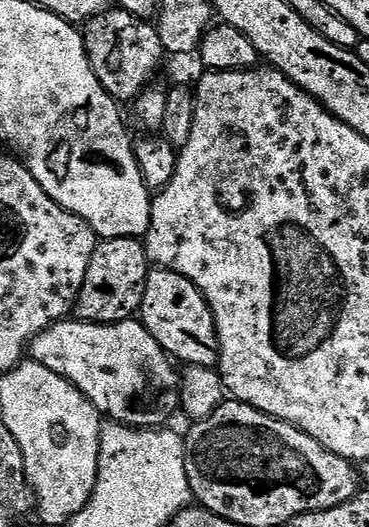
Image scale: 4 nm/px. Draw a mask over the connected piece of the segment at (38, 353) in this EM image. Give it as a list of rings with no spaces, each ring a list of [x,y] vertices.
[[[63,320],[60,322],[53,322],[44,332],[40,332],[30,342],[28,354],[33,361],[44,364],[44,368],[48,368],[52,372],[56,372],[60,376],[64,376],[68,379],[69,382],[72,383],[72,385],[74,385],[96,409],[98,409],[99,414],[105,416],[109,421],[119,422],[125,426],[137,426],[139,428],[162,428],[169,423],[166,421],[168,421],[174,413],[179,413],[179,371],[177,369],[174,371],[175,363],[172,361],[170,355],[166,353],[164,348],[160,348],[160,344],[156,344],[156,340],[146,331],[146,327],[142,325],[141,321],[80,322],[77,320]]]

